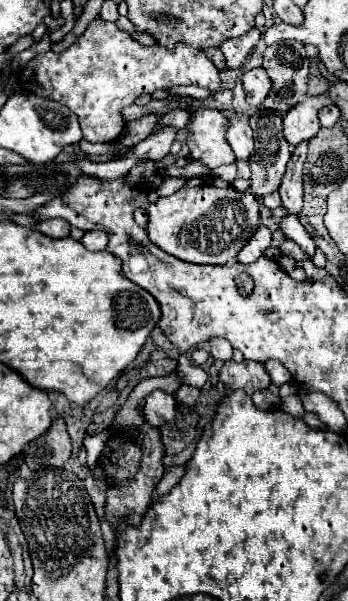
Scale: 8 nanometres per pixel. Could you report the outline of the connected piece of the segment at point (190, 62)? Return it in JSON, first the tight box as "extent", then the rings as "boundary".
{"extent":[18,16,220,143],"boundary":[[[98,16],[64,52],[48,50],[44,54],[36,54],[20,70],[18,84],[22,90],[56,100],[76,112],[82,136],[88,142],[111,143],[120,138],[126,126],[122,108],[134,104],[138,96],[178,86],[202,86],[216,92],[220,88],[218,74],[220,72],[212,66],[212,60],[204,50],[192,50],[192,46],[184,46],[184,42],[172,50],[158,42],[142,46],[126,30],[116,26],[116,22],[106,22]]]}

